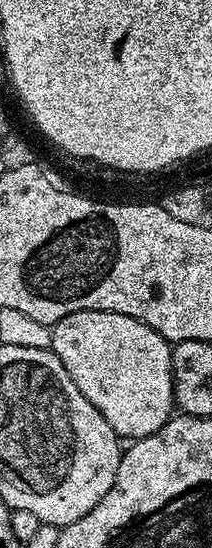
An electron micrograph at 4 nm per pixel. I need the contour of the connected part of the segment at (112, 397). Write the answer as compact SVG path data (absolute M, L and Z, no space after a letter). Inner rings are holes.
M81 310L55 322L49 334L49 349L54 351L60 364L64 364L76 388L80 388L80 392L84 392L87 400L98 409L100 416L104 416L104 420L112 424L119 439L137 440L155 434L161 426L170 421L172 411L175 409L174 373L170 363L172 346L155 330L148 328L148 324L132 316L124 316L120 312Z

